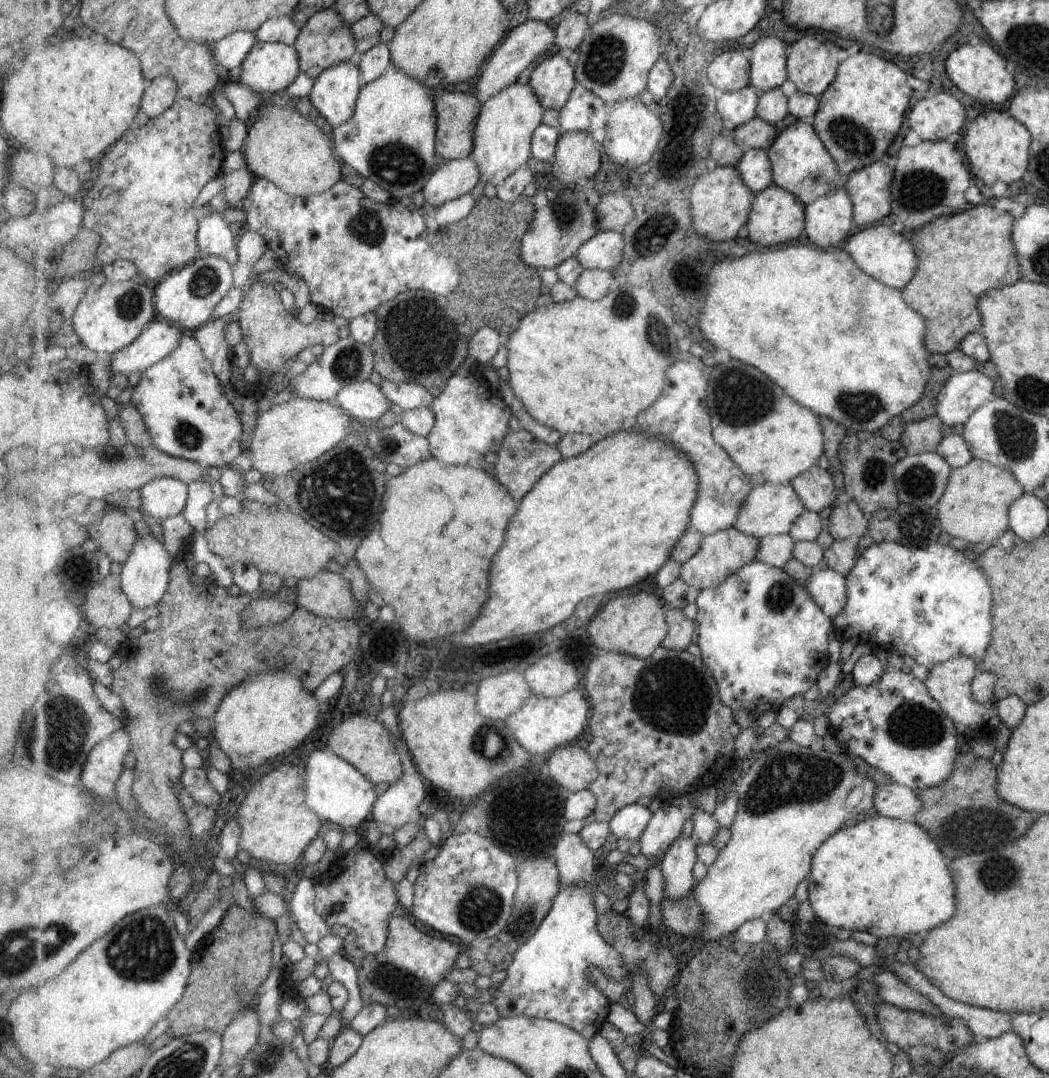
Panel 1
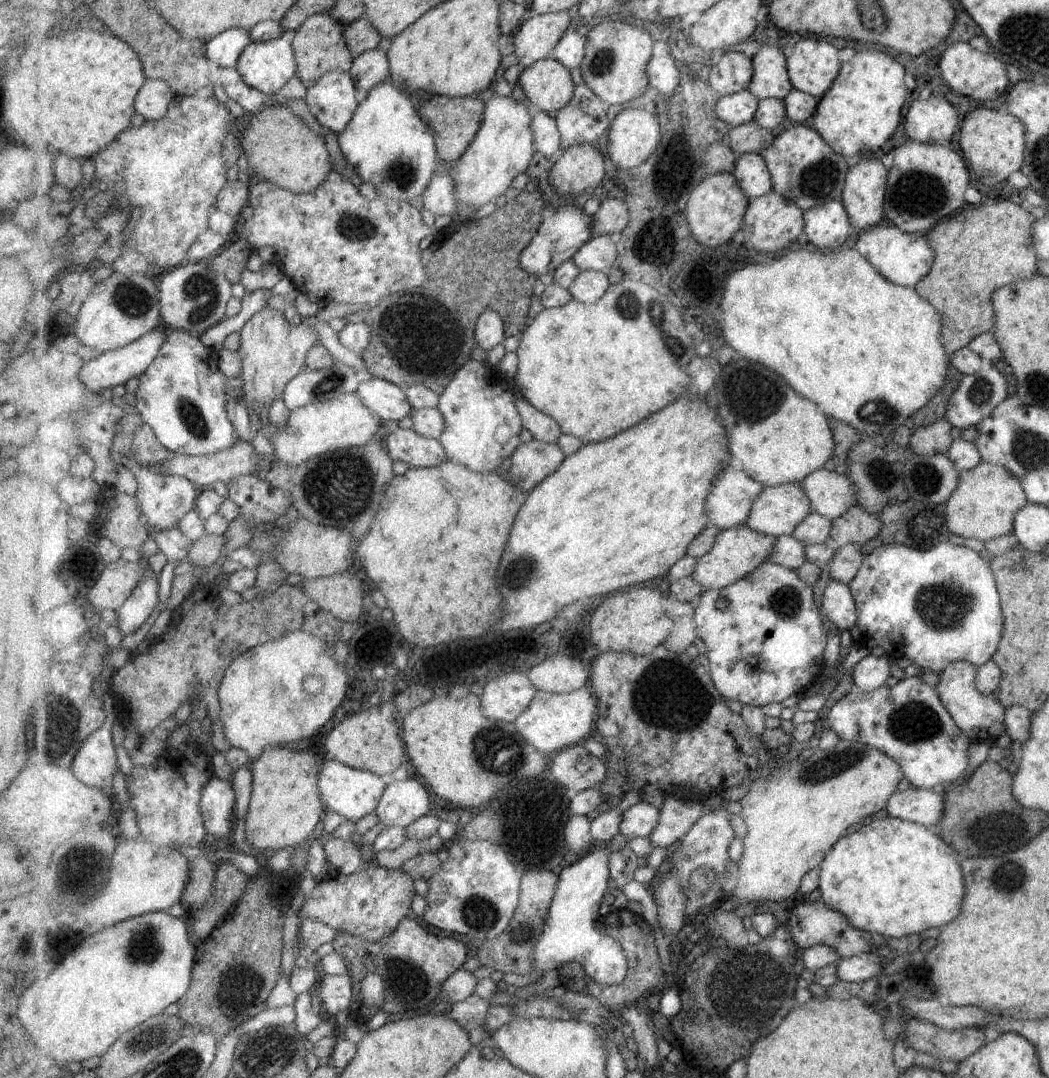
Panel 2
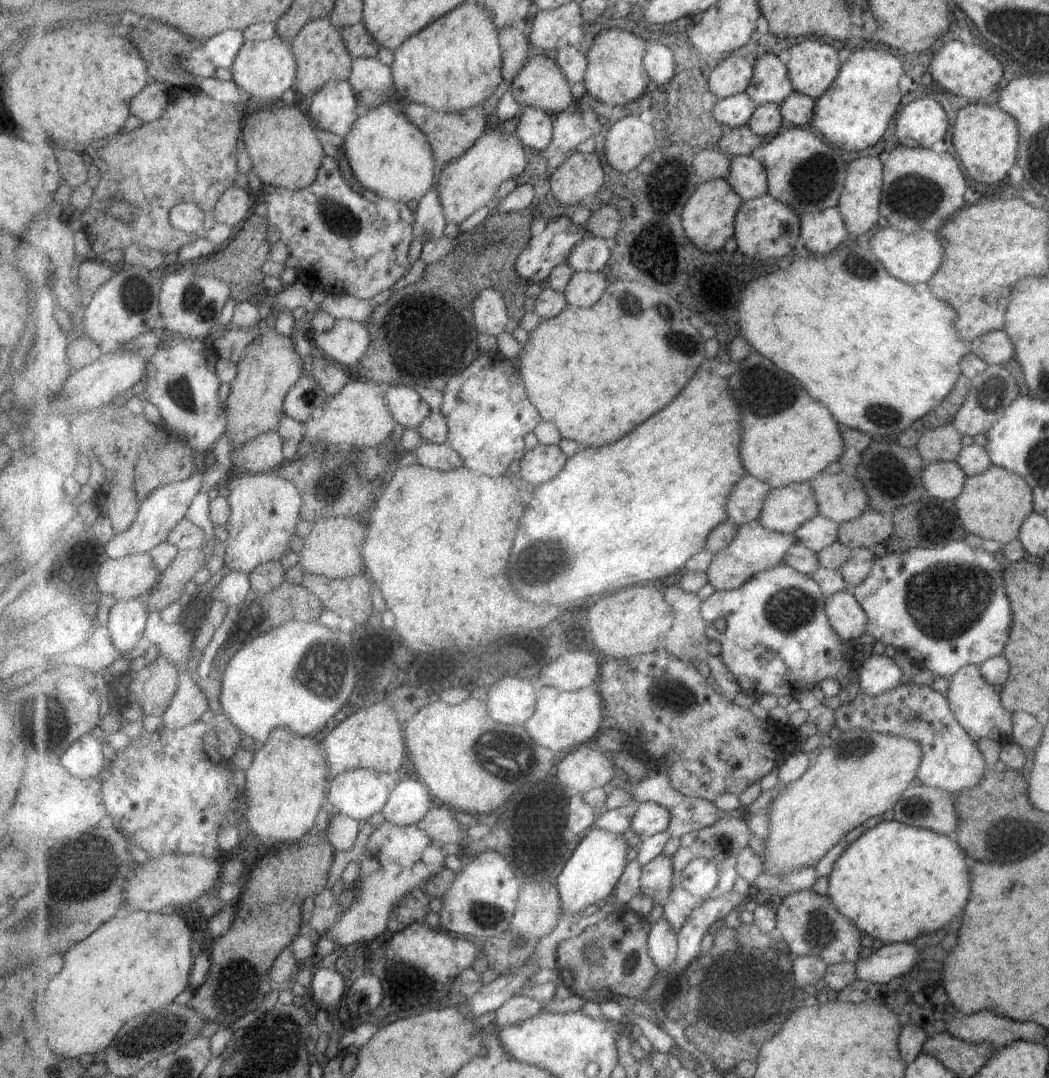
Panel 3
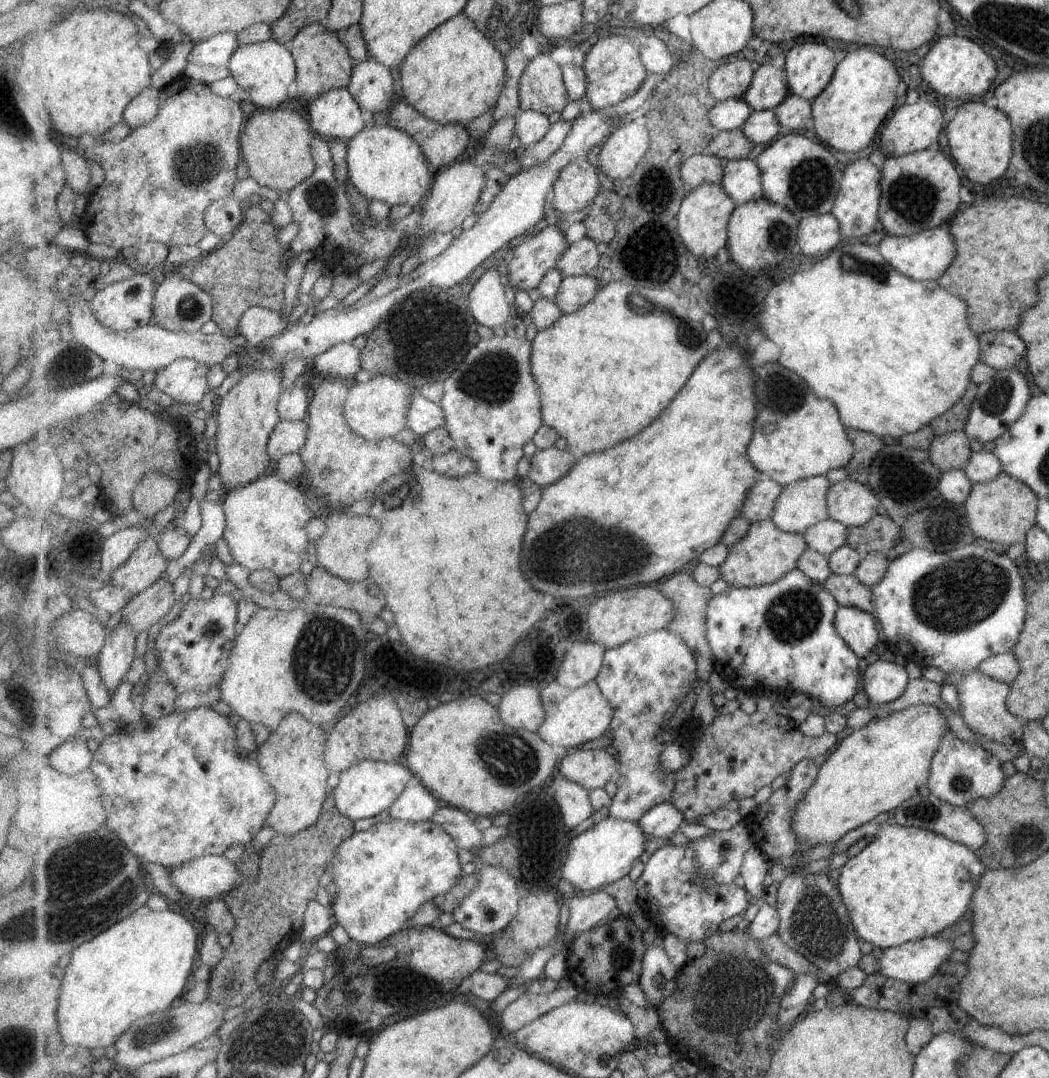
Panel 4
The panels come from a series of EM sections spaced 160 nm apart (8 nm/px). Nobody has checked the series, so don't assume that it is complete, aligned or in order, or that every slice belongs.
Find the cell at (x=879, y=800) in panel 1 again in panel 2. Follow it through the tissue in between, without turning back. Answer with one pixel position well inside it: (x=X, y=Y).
(x=925, y=806)

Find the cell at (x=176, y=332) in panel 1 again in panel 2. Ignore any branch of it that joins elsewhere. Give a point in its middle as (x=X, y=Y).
(x=114, y=368)

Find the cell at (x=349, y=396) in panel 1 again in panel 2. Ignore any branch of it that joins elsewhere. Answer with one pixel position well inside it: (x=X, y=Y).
(x=389, y=401)

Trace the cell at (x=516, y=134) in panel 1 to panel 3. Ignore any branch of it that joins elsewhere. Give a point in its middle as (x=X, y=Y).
(x=465, y=186)

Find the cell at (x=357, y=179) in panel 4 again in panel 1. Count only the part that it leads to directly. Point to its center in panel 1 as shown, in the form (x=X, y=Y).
(x=392, y=139)

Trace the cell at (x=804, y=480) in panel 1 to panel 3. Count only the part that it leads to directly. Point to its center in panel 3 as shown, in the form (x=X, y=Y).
(x=841, y=497)

